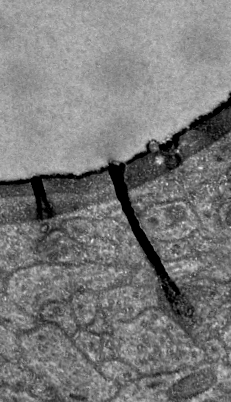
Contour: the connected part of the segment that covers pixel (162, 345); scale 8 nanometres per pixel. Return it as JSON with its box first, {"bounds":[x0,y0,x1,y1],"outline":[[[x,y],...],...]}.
{"bounds":[109,308,207,376],"outline":[[[148,308],[131,321],[110,325],[109,333],[116,349],[116,358],[136,369],[141,376],[171,373],[186,367],[196,367],[207,360],[203,346],[198,345],[190,334],[160,308]]]}

